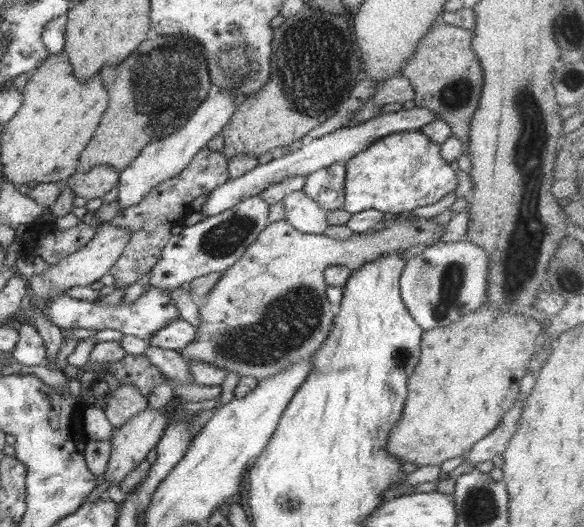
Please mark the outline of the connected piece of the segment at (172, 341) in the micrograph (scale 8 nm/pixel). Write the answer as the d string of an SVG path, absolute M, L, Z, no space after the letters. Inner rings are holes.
M179 318L167 323L167 327L155 331L155 335L151 335L148 342L153 346L179 352L195 341L195 331L197 331L196 326Z

